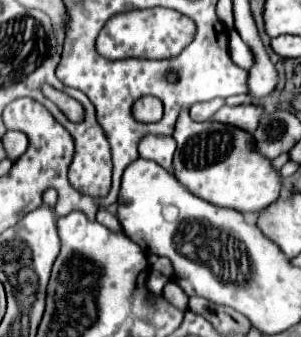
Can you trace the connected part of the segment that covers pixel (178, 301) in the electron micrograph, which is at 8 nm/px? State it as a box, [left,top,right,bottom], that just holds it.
[163,282,189,310]

